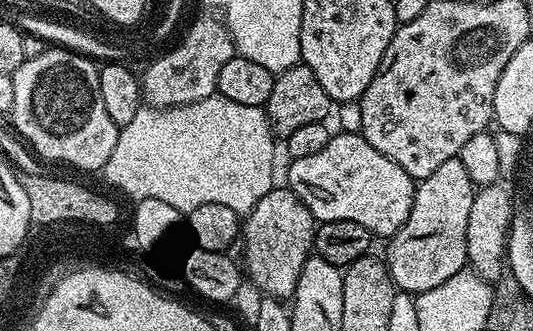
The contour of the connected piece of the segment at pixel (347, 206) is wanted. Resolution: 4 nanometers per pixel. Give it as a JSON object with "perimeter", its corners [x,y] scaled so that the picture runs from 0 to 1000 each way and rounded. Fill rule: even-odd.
{"perimeter":[[[674,399],[617,411],[612,444],[589,468],[550,474],[540,511],[538,568],[574,613],[595,671],[679,674],[700,719],[737,716],[769,662],[782,550],[739,480],[724,480]]]}

